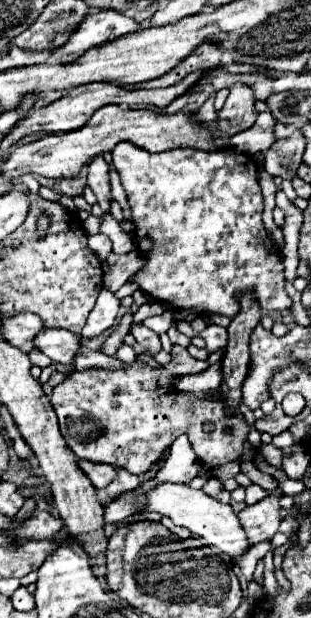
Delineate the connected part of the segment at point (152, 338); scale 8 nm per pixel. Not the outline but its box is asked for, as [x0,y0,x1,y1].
[129,323,161,353]

